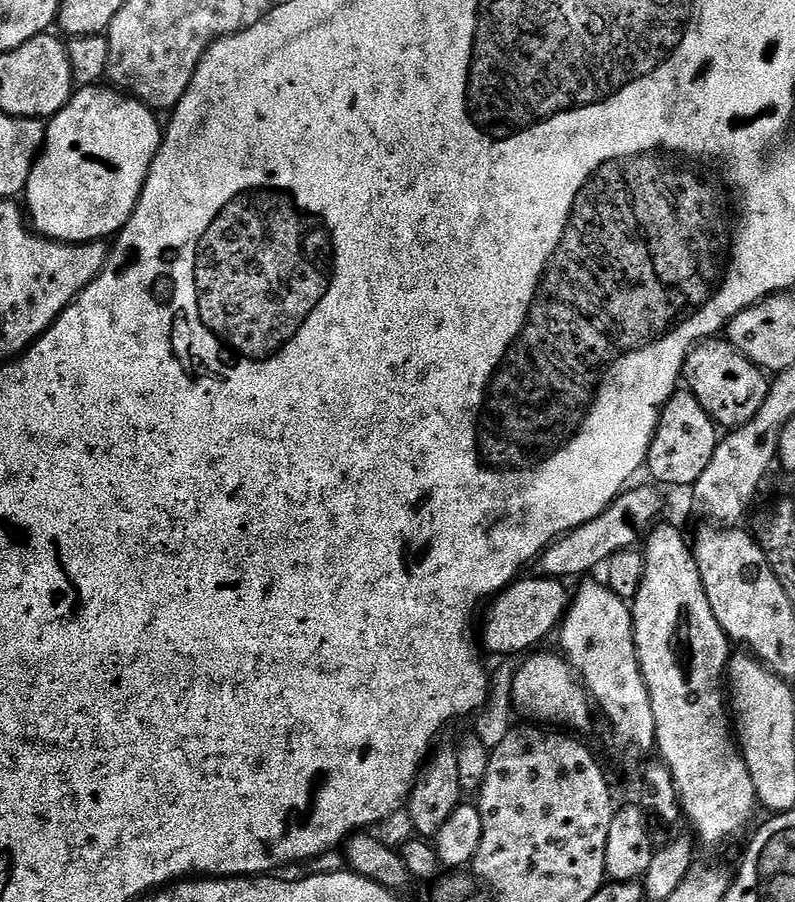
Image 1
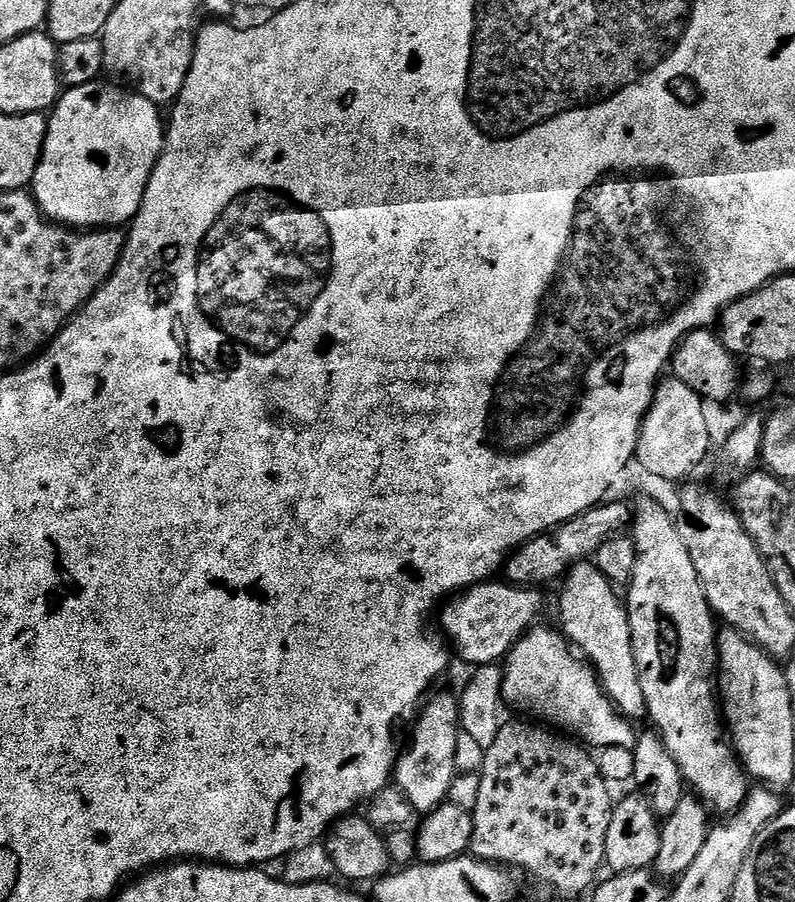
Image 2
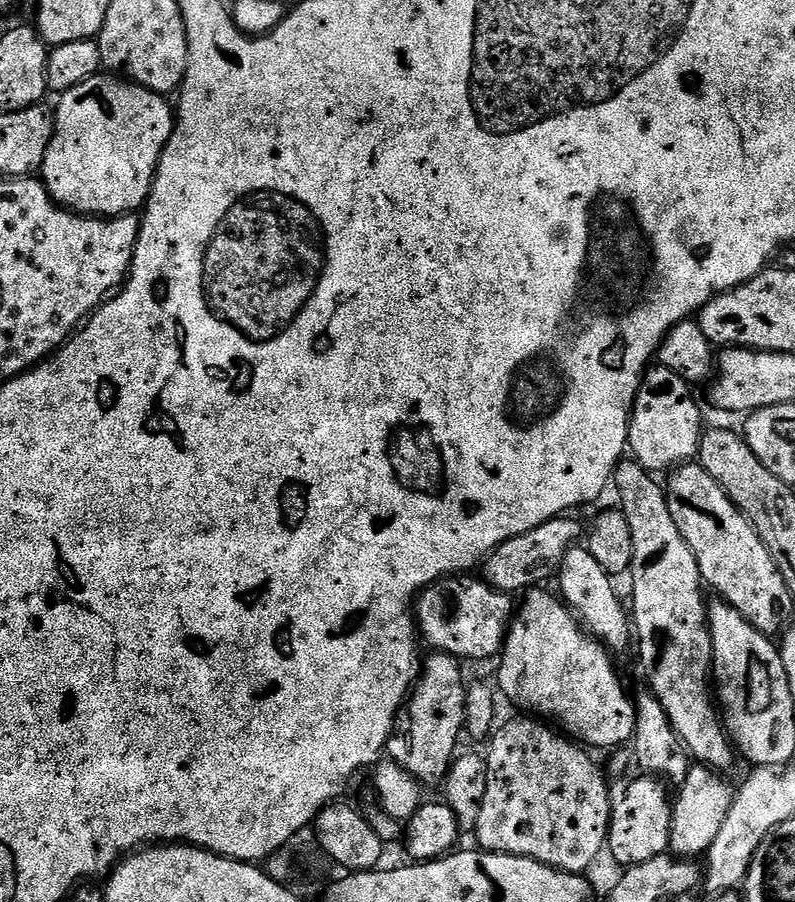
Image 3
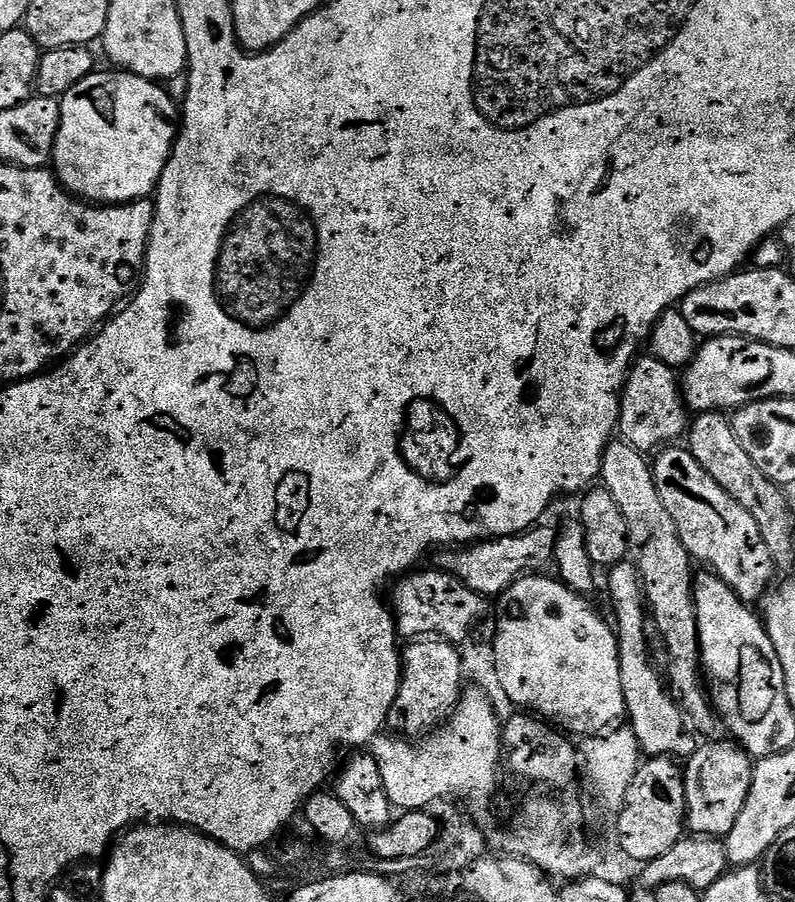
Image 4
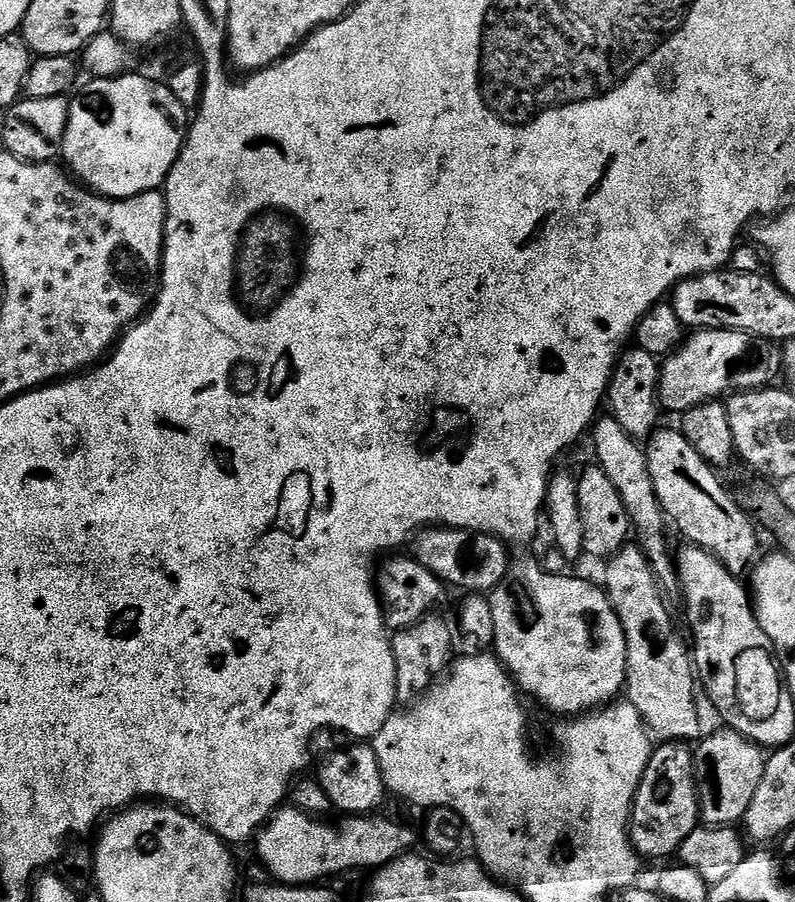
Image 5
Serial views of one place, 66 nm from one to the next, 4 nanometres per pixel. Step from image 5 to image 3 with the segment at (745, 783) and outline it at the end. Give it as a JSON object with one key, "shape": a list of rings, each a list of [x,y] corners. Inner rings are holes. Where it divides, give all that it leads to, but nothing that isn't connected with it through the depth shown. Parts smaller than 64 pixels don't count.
{"shape":[[[707,766],[689,767],[686,782],[679,785],[674,796],[672,809],[672,829],[668,843],[671,855],[677,858],[692,858],[700,852],[707,853],[708,848],[722,831],[722,822],[726,822],[726,814],[730,814],[730,806],[734,795],[733,785],[723,780],[719,771]]]}

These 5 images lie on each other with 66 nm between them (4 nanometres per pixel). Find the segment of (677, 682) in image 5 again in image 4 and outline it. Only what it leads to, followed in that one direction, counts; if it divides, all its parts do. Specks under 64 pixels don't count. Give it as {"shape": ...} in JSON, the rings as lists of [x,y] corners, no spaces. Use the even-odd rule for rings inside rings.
{"shape":[[[631,562],[612,565],[608,576],[608,596],[612,599],[612,608],[616,611],[614,629],[617,638],[618,663],[621,667],[622,693],[625,694],[626,720],[632,732],[638,738],[640,751],[645,757],[670,756],[673,758],[687,758],[696,753],[697,741],[692,741],[688,733],[689,721],[686,719],[684,709],[680,707],[675,696],[672,695],[665,677],[656,669],[652,661],[652,648],[648,645],[648,628],[650,632],[650,613],[644,598],[644,584],[640,580],[640,572]]]}

